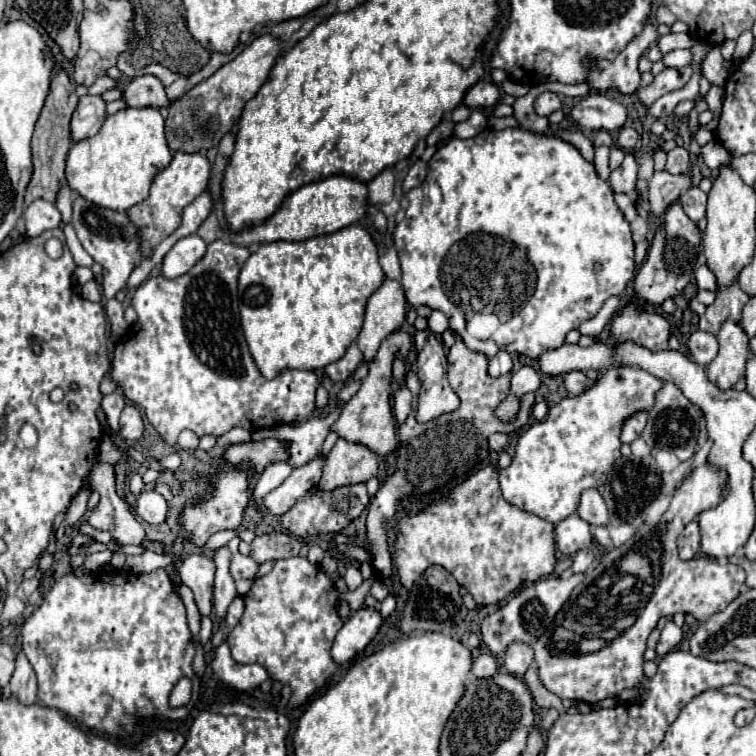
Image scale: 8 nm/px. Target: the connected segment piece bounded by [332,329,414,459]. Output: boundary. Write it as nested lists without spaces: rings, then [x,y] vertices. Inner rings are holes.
[[[398,329],[398,331],[390,333],[382,341],[382,345],[378,349],[378,355],[368,363],[368,375],[364,377],[358,393],[342,407],[340,417],[332,425],[332,431],[336,431],[342,439],[360,443],[360,445],[368,447],[370,451],[374,451],[382,459],[388,459],[388,455],[398,445],[396,421],[394,421],[392,405],[390,405],[390,397],[392,397],[392,363],[394,363],[394,359],[406,361],[408,355],[410,355],[412,345],[414,343],[412,343],[412,337],[410,337],[408,331]]]

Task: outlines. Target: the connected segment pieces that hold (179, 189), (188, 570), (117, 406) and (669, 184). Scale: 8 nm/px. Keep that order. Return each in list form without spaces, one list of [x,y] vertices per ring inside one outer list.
[[[174,153],[172,161],[168,167],[160,169],[150,185],[150,195],[128,209],[128,217],[130,221],[136,221],[136,225],[140,225],[140,235],[142,235],[142,249],[148,255],[152,255],[152,249],[166,239],[178,225],[180,225],[180,217],[182,217],[182,209],[192,203],[208,185],[210,179],[210,163],[206,159],[206,155],[200,153]]]
[[[190,553],[178,567],[180,579],[194,593],[200,615],[210,615],[212,611],[212,589],[214,589],[214,559],[204,553]]]
[[[116,391],[110,393],[110,395],[106,395],[106,397],[102,399],[102,409],[104,409],[106,417],[108,417],[108,425],[110,425],[112,433],[118,431],[118,417],[120,417],[124,405],[126,405],[124,395],[120,395],[120,393],[116,393]]]
[[[668,171],[654,173],[648,187],[648,203],[650,213],[654,217],[662,215],[668,205],[672,205],[684,191],[692,187],[692,179],[688,175],[670,175]]]

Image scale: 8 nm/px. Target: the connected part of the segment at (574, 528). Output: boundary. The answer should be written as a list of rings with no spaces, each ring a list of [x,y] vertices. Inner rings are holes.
[[[570,515],[556,525],[556,545],[564,555],[574,555],[578,549],[592,543],[590,525],[578,515]]]

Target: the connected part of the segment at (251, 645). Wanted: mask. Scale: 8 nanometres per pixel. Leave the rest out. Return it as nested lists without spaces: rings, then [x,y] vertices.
[[[296,555],[296,557],[288,557],[288,559],[278,559],[274,563],[274,569],[268,575],[256,579],[254,585],[250,587],[250,591],[242,599],[246,605],[244,615],[228,635],[228,645],[232,649],[234,661],[242,663],[242,665],[258,663],[258,665],[266,667],[268,677],[272,681],[290,685],[292,695],[290,695],[288,707],[302,705],[338,669],[338,663],[330,657],[330,649],[332,649],[332,641],[334,641],[336,633],[342,629],[344,621],[338,613],[340,593],[338,593],[334,581],[328,577],[328,573],[320,565],[314,565],[306,557]]]

